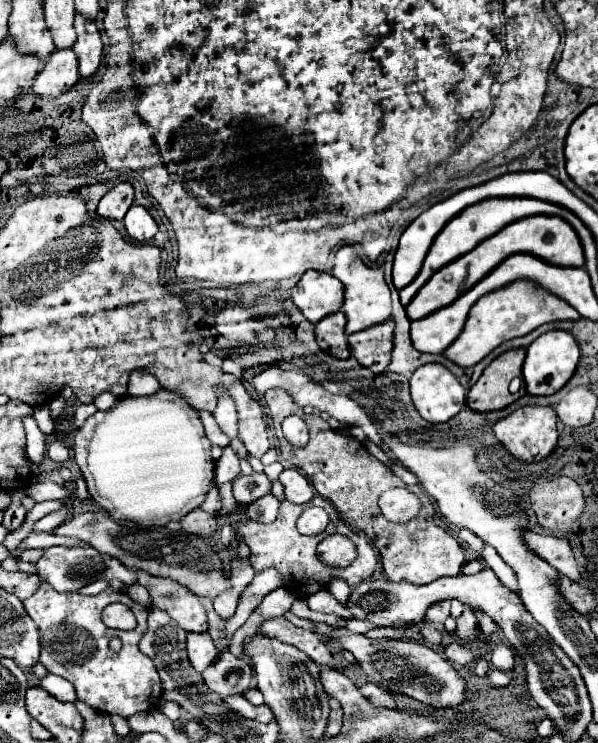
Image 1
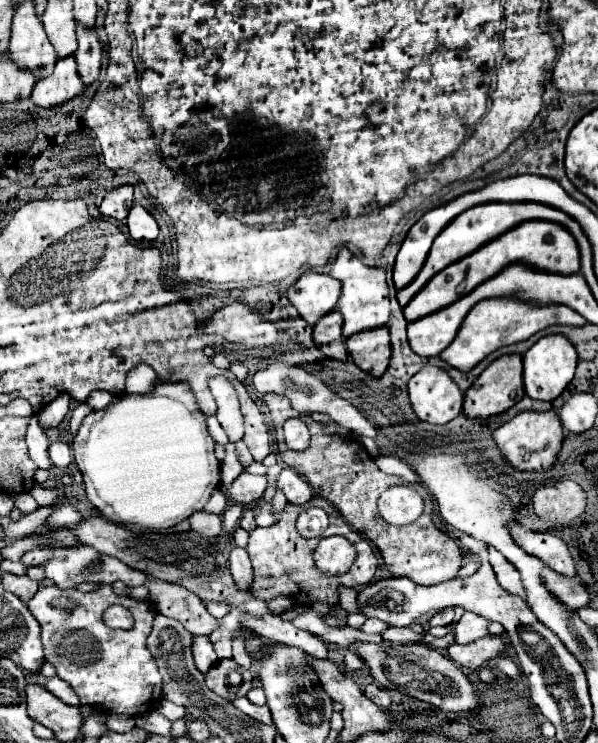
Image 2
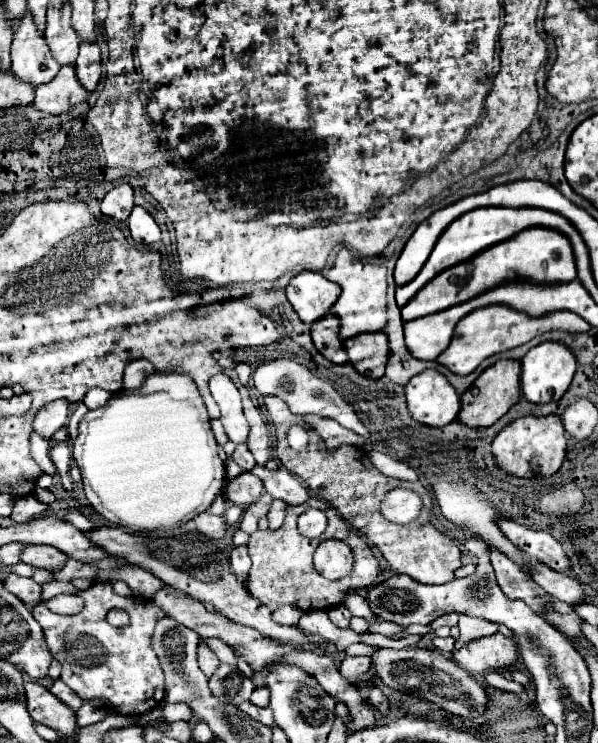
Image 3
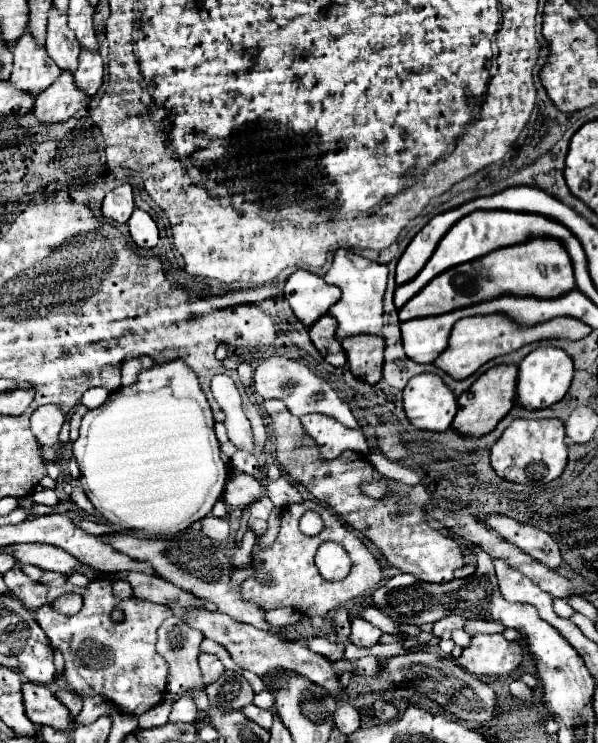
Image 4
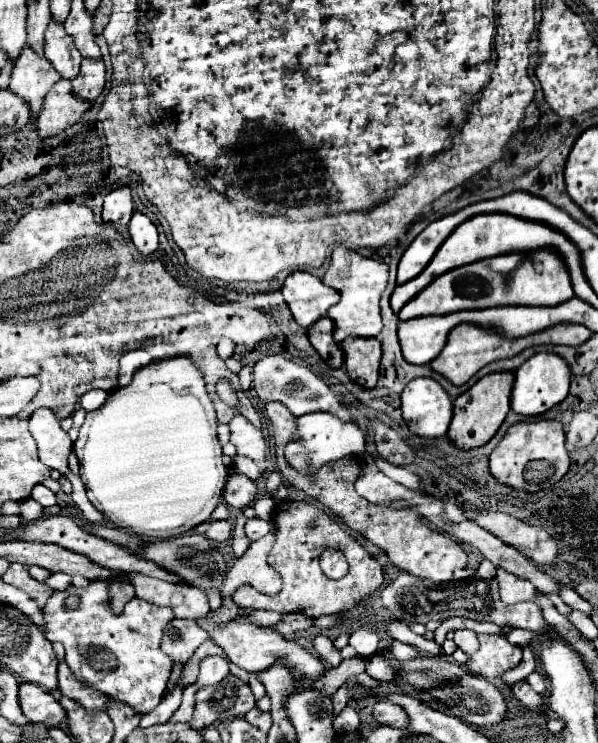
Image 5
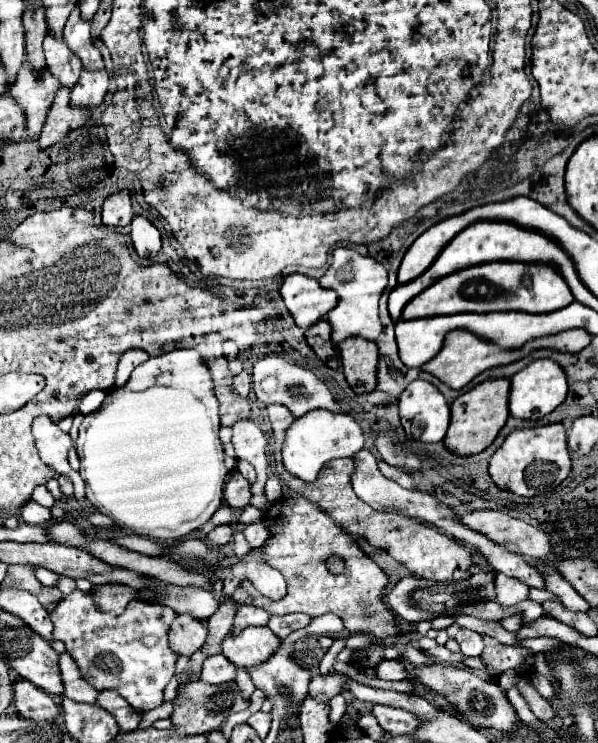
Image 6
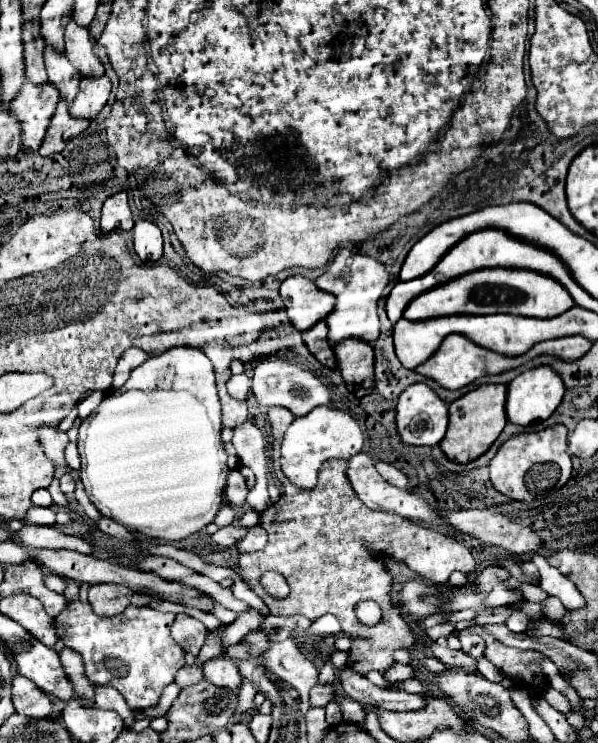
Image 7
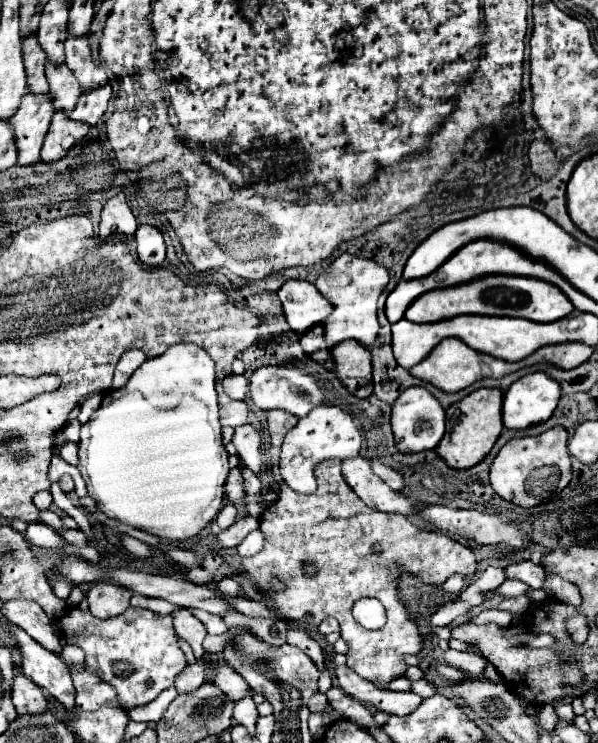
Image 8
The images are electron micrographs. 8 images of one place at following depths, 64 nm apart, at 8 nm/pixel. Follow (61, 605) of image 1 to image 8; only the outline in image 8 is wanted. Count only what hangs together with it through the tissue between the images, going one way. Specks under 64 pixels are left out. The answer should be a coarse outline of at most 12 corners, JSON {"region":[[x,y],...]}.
{"region":[[68,608],[60,630],[126,710],[186,666],[172,616]]}

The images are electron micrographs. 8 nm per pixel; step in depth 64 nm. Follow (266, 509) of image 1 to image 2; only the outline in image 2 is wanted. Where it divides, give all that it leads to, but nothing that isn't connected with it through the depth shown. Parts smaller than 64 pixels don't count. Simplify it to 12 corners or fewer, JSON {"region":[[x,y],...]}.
{"region":[[254,502],[252,512],[258,526],[274,524],[272,502]]}

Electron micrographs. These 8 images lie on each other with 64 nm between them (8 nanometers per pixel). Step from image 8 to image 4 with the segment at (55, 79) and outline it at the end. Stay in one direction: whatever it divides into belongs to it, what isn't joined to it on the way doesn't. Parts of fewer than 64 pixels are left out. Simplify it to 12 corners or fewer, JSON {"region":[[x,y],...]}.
{"region":[[48,12],[46,52],[62,68],[78,68],[80,44],[66,12]]}

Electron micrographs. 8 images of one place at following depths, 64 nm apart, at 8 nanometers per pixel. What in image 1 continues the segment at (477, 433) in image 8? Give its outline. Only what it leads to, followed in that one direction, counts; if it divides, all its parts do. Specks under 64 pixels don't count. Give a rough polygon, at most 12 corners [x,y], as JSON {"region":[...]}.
{"region":[[526,348],[500,354],[470,388],[476,412],[500,410],[526,390],[510,394],[522,378]]}

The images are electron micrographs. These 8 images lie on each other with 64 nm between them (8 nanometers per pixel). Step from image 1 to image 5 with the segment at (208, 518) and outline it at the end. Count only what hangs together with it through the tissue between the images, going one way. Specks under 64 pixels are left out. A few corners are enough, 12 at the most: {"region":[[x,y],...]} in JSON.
{"region":[[210,520],[206,538],[222,542],[232,536],[228,520]]}

